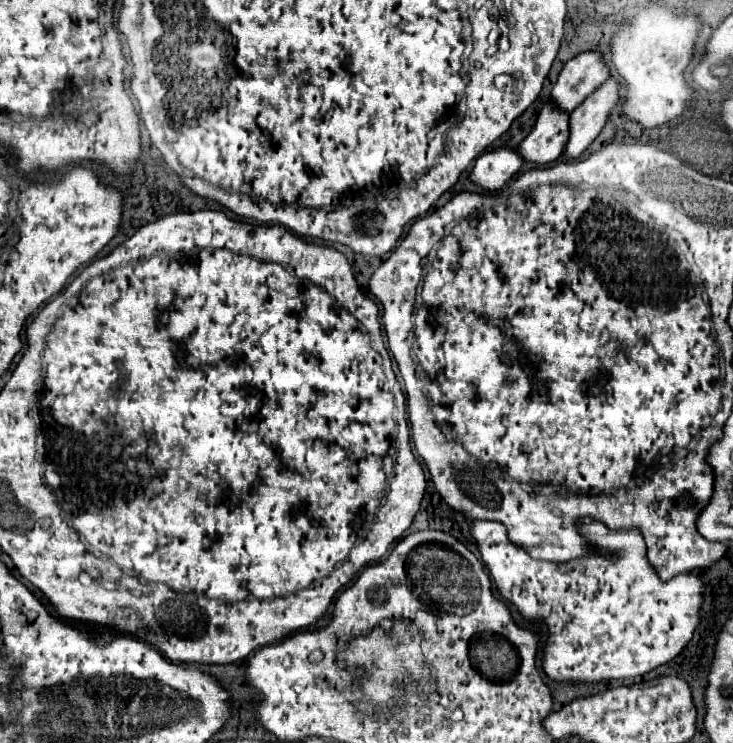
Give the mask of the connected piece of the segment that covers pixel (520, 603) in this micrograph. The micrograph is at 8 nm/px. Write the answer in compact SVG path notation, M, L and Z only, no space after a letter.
M480 520L480 522L474 522L474 524L472 524L472 534L474 534L476 542L478 542L482 560L484 560L484 564L488 566L488 570L490 570L490 574L492 574L492 578L494 578L500 594L502 594L502 598L504 598L506 602L514 604L514 606L522 612L524 620L528 620L528 622L544 622L544 624L548 626L548 632L550 632L550 634L548 634L548 644L546 644L546 648L544 648L546 654L544 654L544 662L542 662L544 672L546 672L552 680L580 680L580 682L600 682L600 680L612 680L612 678L622 680L624 678L642 676L642 674L646 674L646 672L650 672L650 670L666 664L666 662L672 660L676 654L680 654L682 648L692 640L692 634L694 634L694 630L696 630L696 626L698 626L698 610L700 610L700 606L702 606L702 594L704 594L704 586L702 586L700 576L696 576L696 574L680 574L680 576L674 576L674 578L668 580L668 582L660 582L658 576L656 576L656 572L652 570L652 566L650 566L648 560L646 560L646 545L638 530L614 532L614 530L608 530L606 526L602 526L602 524L596 522L596 520L584 520L584 522L578 524L578 528L580 528L580 532L592 542L592 545L597 546L600 550L616 552L619 555L618 560L616 560L616 562L610 562L610 560L606 560L606 558L602 558L602 556L590 556L590 558L582 558L582 560L570 560L570 562L566 562L566 564L542 562L542 560L530 558L524 550L520 550L520 548L516 548L514 544L510 544L510 540L508 540L508 536L506 536L506 528L504 528L500 522L482 522L482 520Z

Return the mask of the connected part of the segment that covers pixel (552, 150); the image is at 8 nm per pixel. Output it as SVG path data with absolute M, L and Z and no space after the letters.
M546 102L538 114L534 130L520 144L520 154L528 164L554 162L566 148L570 138L570 114L554 102Z

